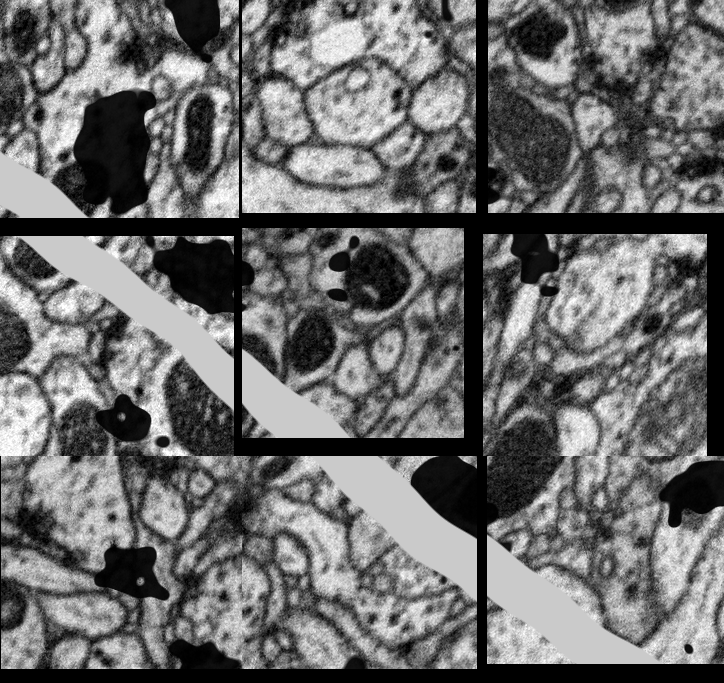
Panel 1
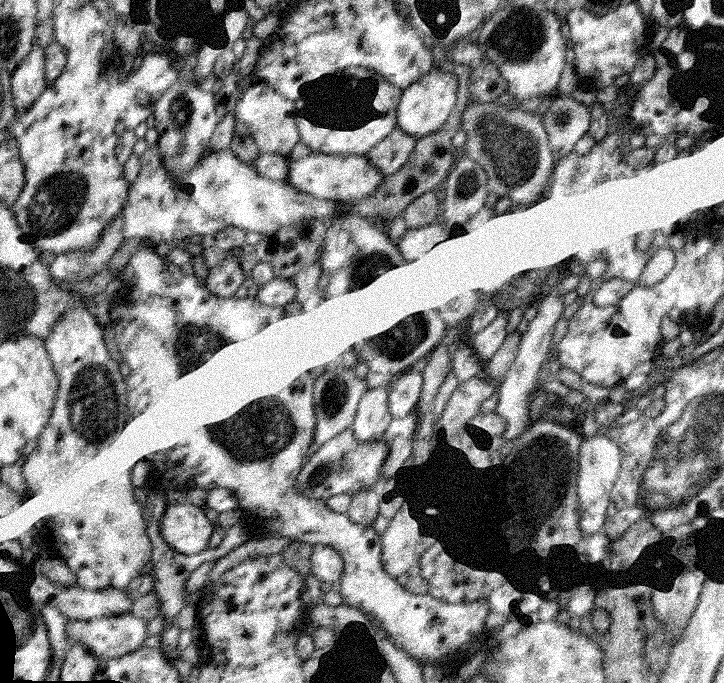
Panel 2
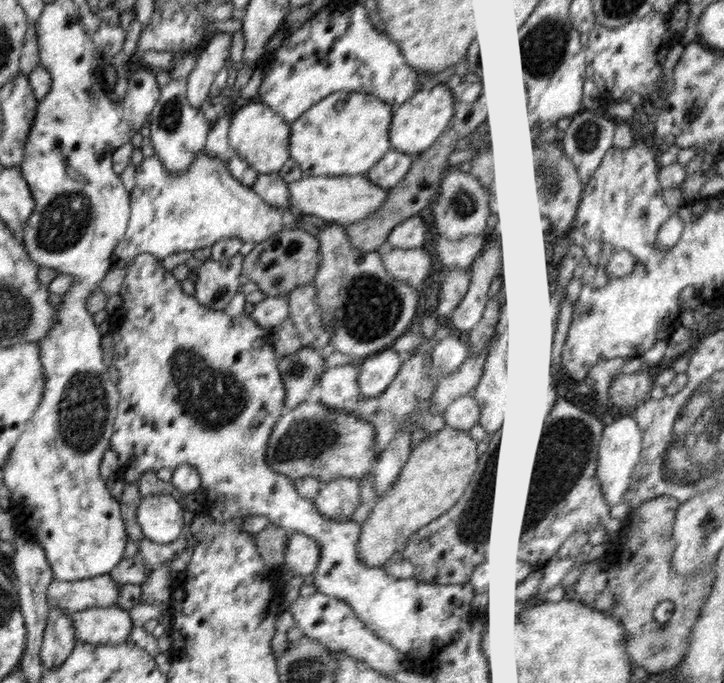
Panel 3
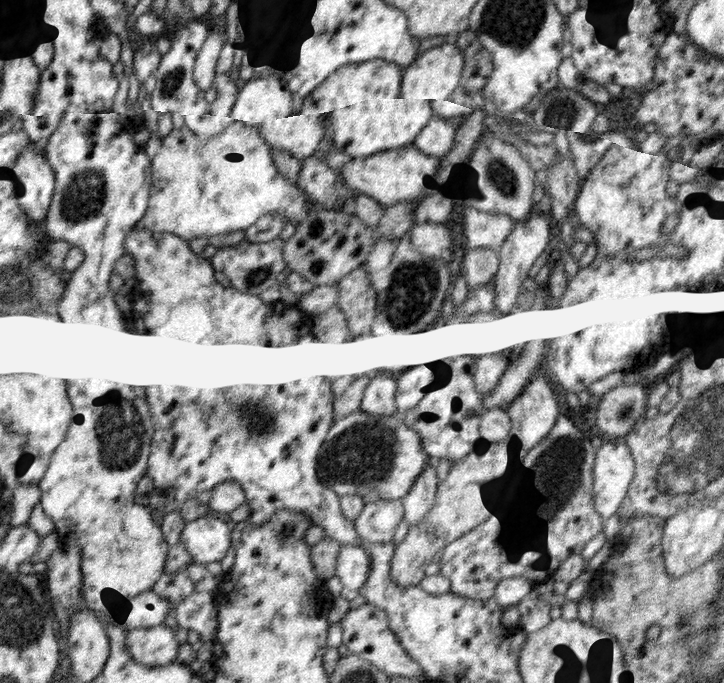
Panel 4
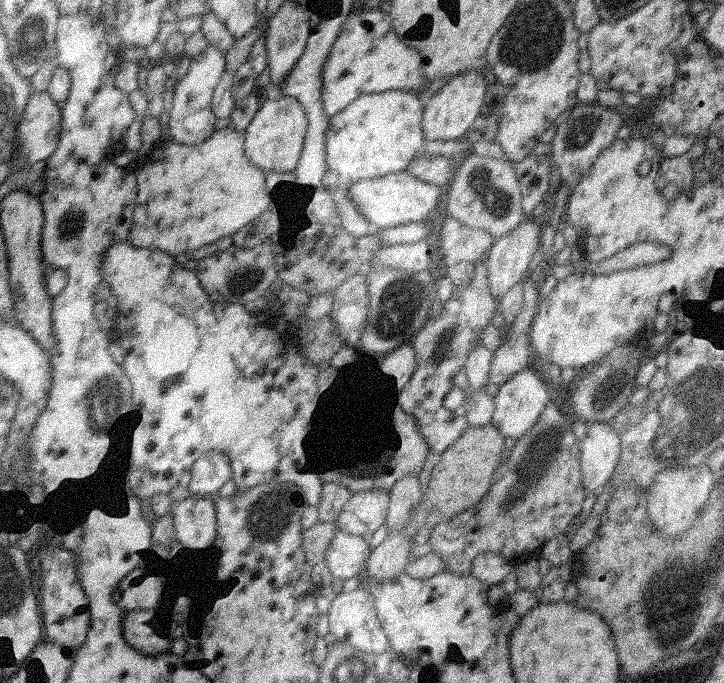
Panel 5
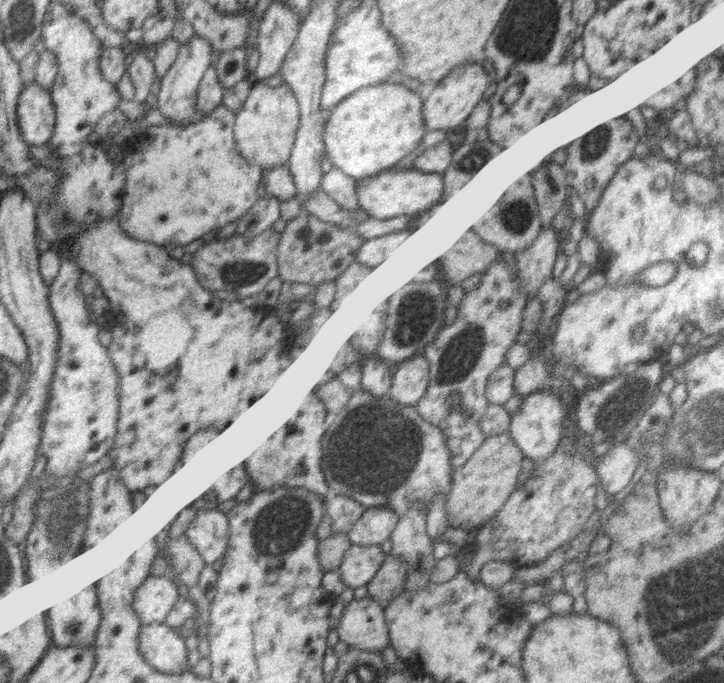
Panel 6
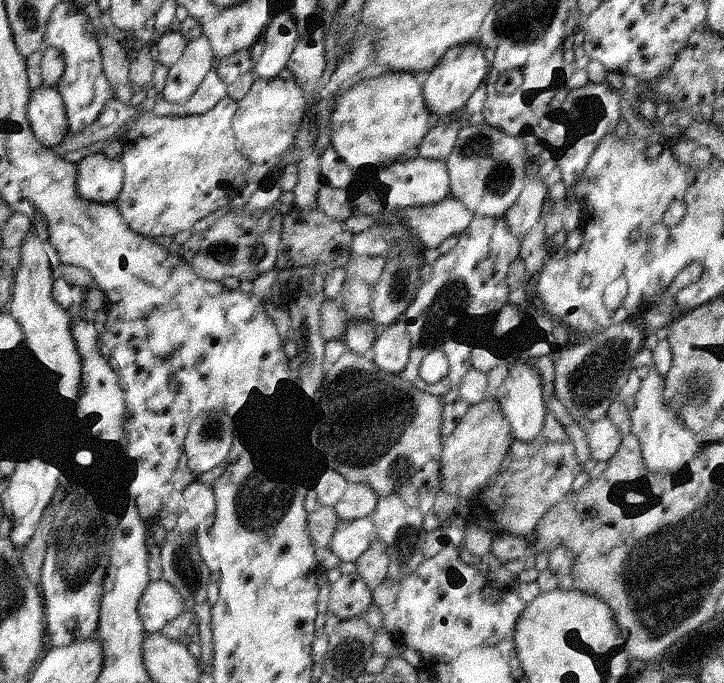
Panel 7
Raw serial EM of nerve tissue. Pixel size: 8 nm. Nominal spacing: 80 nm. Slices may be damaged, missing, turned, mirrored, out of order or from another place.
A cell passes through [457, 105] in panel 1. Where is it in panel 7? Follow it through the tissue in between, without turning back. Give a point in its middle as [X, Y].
[464, 68]

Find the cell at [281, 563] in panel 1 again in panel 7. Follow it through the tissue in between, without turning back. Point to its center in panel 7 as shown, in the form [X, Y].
[352, 537]

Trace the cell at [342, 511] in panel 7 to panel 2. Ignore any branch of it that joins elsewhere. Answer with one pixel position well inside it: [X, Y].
[364, 509]

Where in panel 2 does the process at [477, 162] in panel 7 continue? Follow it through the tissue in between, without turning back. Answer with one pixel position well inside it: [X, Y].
[467, 190]

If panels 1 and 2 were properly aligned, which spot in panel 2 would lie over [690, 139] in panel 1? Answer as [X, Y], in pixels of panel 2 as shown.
[662, 149]

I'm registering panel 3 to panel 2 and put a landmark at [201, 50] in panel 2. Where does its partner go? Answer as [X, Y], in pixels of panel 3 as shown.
[191, 71]

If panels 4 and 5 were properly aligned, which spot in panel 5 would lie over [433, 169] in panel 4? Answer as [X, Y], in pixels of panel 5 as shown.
[419, 195]

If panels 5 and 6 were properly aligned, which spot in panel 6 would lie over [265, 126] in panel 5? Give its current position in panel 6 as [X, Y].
[256, 115]

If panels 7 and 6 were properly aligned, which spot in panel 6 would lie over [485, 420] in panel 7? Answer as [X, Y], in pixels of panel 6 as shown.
[505, 452]

